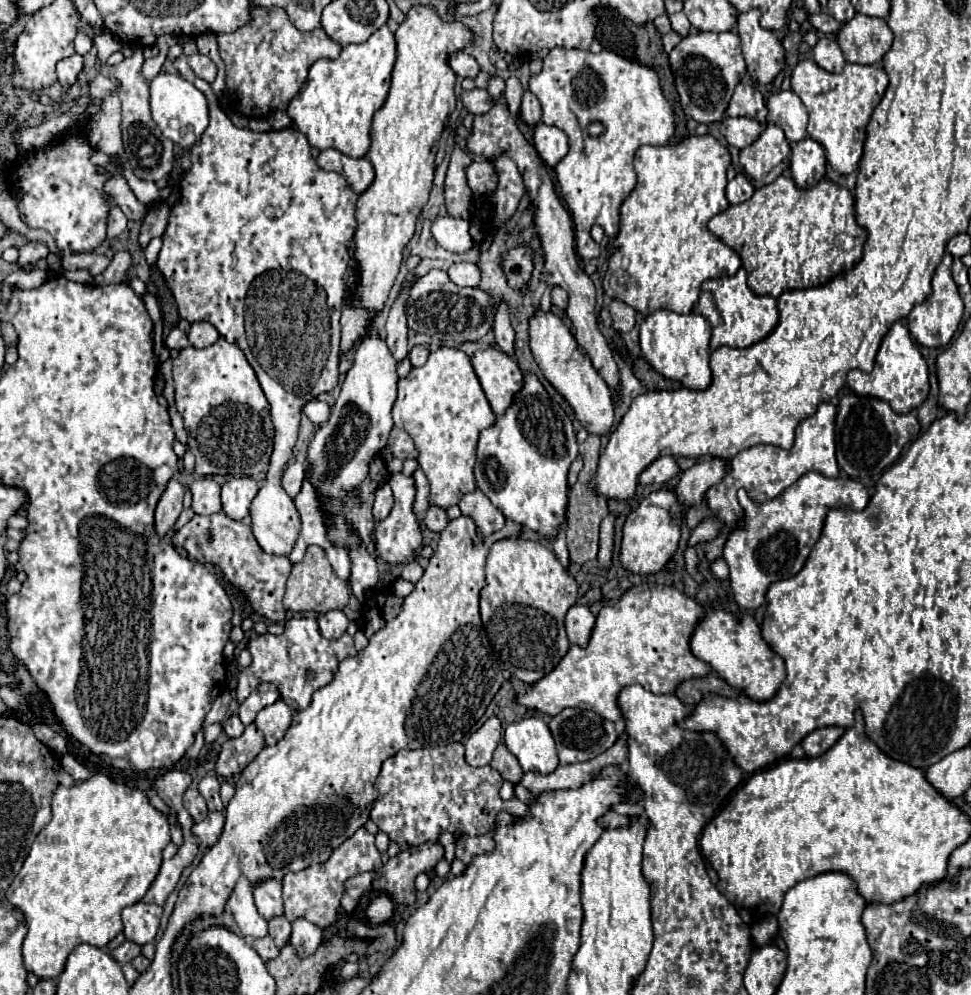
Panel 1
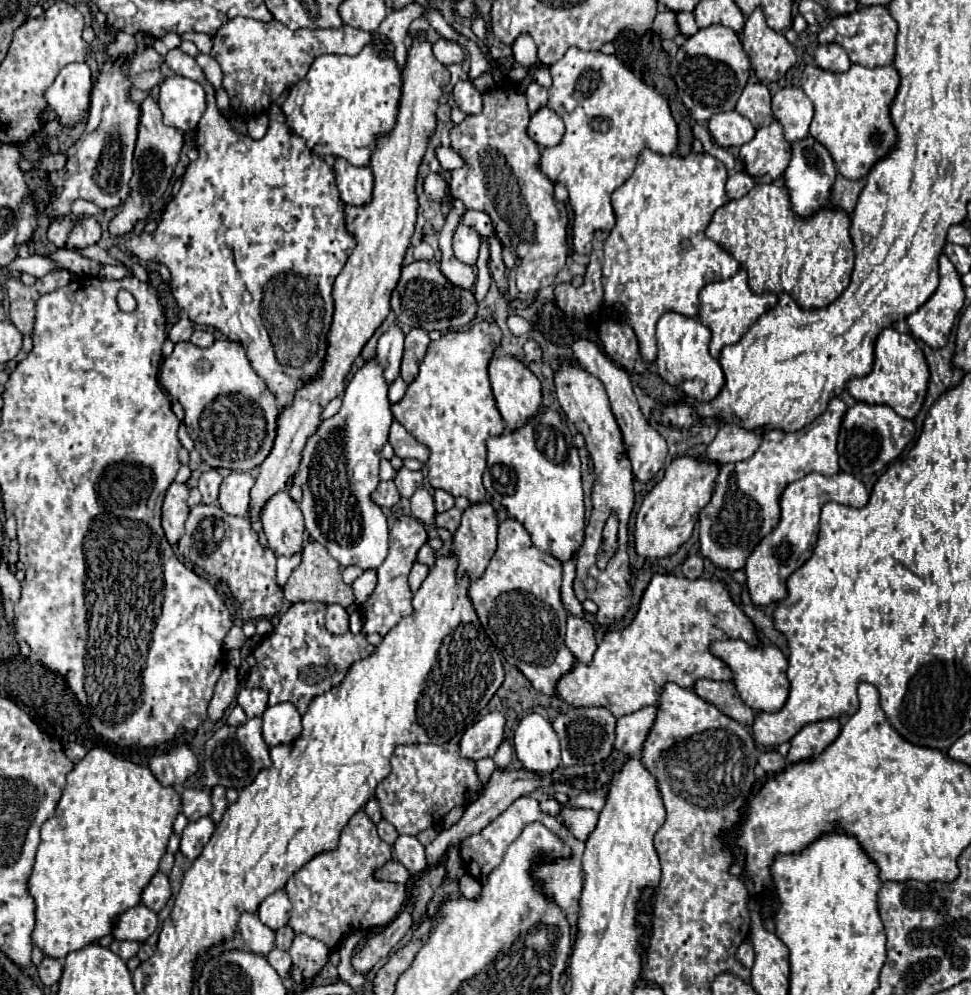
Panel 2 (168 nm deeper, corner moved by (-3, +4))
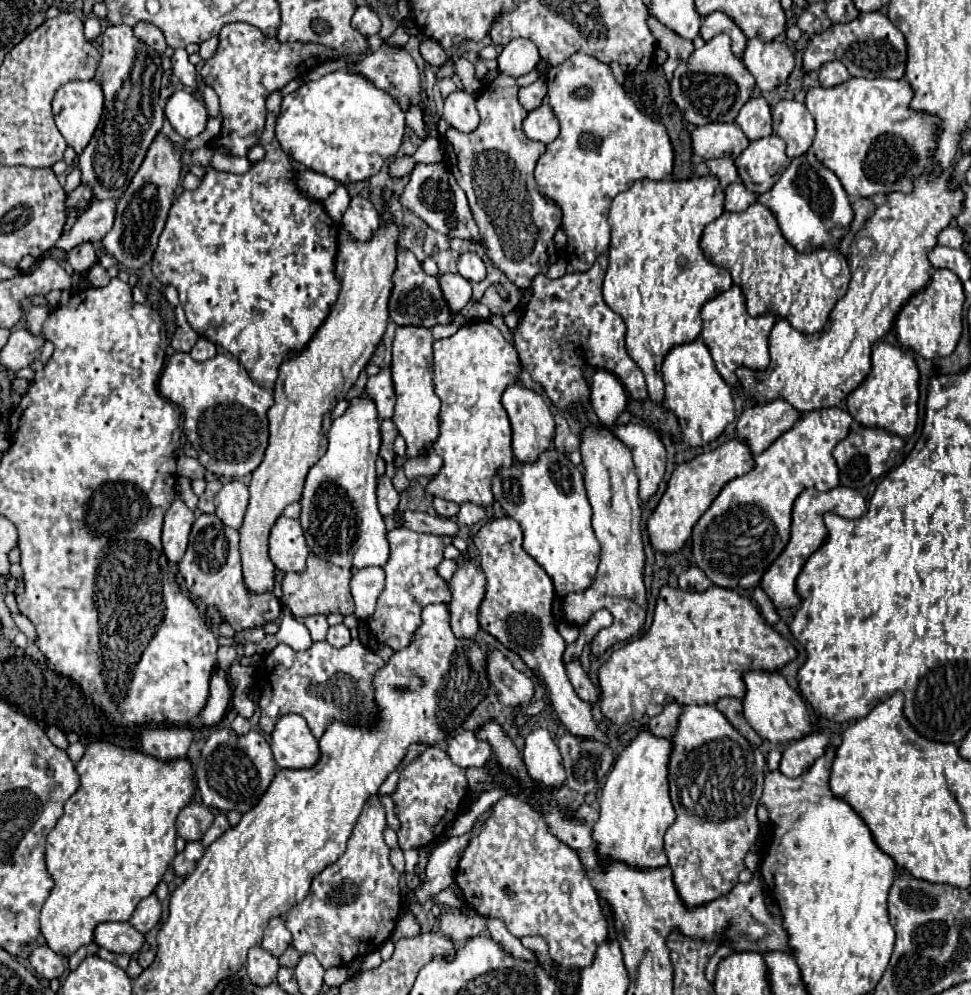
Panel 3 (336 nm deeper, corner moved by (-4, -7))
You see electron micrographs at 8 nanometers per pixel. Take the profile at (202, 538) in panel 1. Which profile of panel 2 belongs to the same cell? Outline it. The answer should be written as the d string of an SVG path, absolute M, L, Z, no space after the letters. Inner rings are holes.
M197 505L191 509L185 523L185 535L177 545L177 551L193 565L203 569L211 579L225 581L239 601L235 615L243 621L257 617L273 617L283 607L283 591L275 583L277 555L271 549L263 549L257 541L247 517L231 517L219 505Z

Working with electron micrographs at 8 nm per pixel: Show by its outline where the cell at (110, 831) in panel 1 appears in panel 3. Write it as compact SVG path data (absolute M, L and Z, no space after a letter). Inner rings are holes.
M92 742L92 744L88 744L86 754L76 764L76 772L80 776L80 788L64 804L64 814L58 820L58 824L54 826L54 830L48 834L48 840L46 840L46 870L52 876L54 886L52 886L52 892L50 892L48 900L42 906L40 926L42 926L42 934L46 938L48 948L58 952L60 956L72 956L80 946L86 946L86 944L94 942L94 930L96 930L98 924L130 920L136 904L156 890L156 886L160 884L160 880L162 880L162 876L164 876L164 872L168 868L168 864L176 856L176 848L174 848L174 840L176 840L176 826L174 826L174 822L176 822L176 816L190 802L190 798L194 794L192 770L190 770L190 762L188 760L160 762L160 760L154 760L152 756L148 756L148 754L142 754L142 752L136 752L136 750L124 750L124 748L118 748L118 746L108 744L108 742Z

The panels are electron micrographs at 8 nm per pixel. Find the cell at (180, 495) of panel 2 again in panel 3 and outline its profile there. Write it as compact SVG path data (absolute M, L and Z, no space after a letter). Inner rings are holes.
M176 498L164 516L164 530L162 530L164 554L170 562L178 562L184 556L192 522L194 512L184 504L184 500Z

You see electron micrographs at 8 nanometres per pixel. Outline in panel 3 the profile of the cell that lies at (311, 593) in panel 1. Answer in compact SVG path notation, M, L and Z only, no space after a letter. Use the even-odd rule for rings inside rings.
M310 554L304 572L284 576L282 592L286 596L288 608L292 610L292 614L296 618L306 618L306 616L314 616L314 614L328 616L330 612L338 612L342 616L348 616L348 614L354 612L354 600L352 600L350 586L348 586L350 578L352 578L350 570L338 568L324 558L318 558L316 554Z

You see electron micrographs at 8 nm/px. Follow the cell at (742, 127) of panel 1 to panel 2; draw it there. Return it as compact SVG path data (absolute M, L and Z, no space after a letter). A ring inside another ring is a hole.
M737 111L715 113L709 119L711 139L721 147L741 147L755 137L755 127L747 117L741 117Z

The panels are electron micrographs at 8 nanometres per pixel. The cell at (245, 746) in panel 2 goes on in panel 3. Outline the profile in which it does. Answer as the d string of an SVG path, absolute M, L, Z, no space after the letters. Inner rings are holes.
M222 728L212 732L206 740L194 774L202 802L206 806L218 808L222 812L238 810L244 814L262 798L274 778L274 772L276 760L272 756L270 744L260 732L250 730L246 736L236 736L230 728Z

